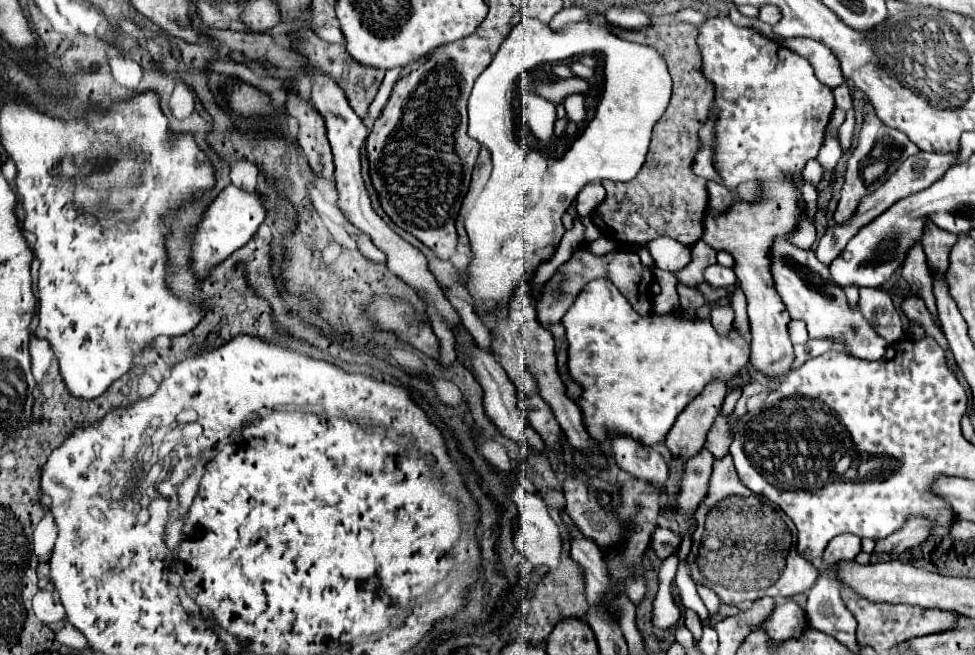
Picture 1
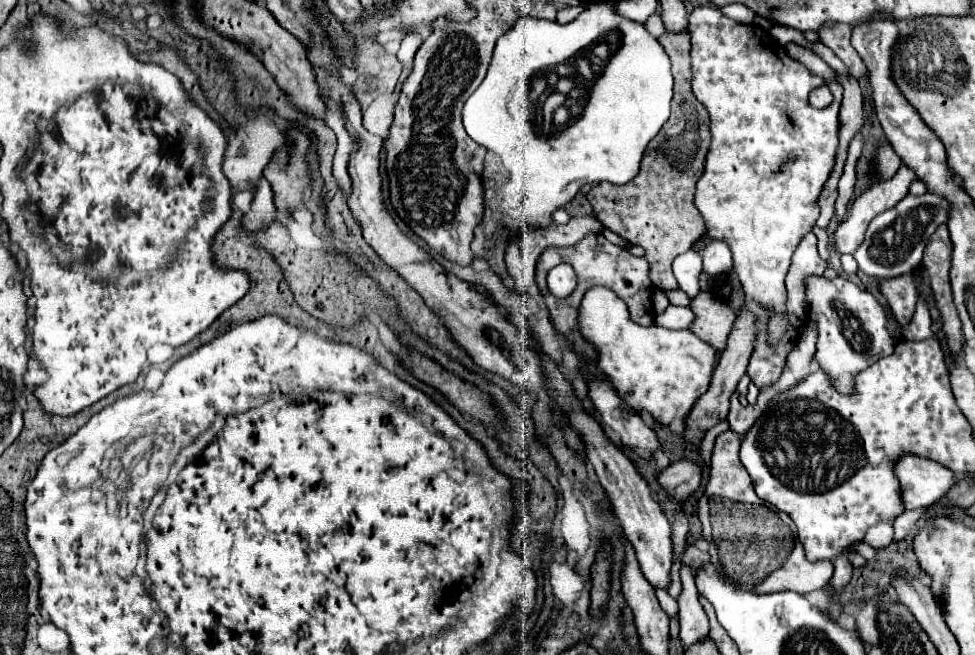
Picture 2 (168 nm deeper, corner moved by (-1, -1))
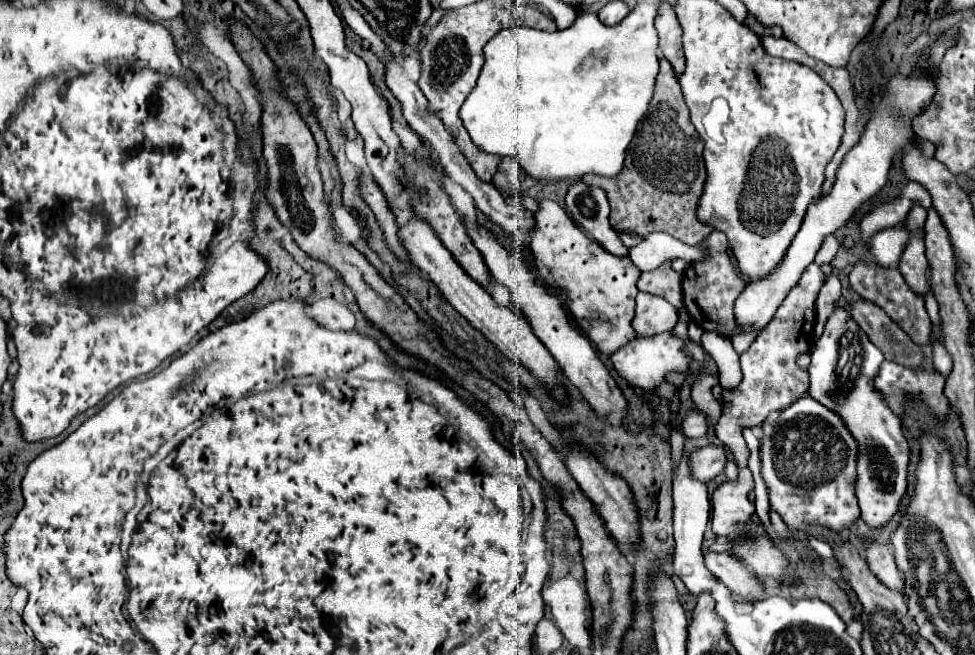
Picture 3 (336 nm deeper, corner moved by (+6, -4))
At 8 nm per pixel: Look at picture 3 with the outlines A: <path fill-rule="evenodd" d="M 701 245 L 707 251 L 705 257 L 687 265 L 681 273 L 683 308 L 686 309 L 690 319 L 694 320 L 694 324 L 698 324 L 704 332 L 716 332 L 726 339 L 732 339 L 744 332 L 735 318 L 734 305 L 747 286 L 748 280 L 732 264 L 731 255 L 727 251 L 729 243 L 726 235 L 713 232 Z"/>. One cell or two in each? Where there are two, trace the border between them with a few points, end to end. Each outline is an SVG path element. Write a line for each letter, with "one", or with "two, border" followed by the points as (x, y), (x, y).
A: one

